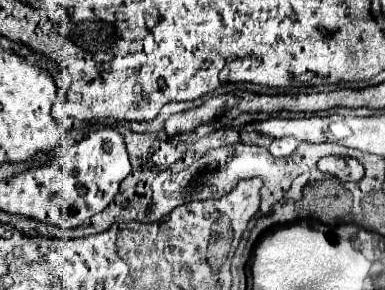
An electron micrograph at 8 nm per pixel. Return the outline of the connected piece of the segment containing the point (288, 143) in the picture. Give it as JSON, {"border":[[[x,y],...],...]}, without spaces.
{"border":[[[282,137],[282,139],[274,139],[272,145],[268,147],[268,151],[276,157],[286,157],[286,155],[292,155],[294,149],[298,147],[298,141],[292,139],[292,137]]]}

